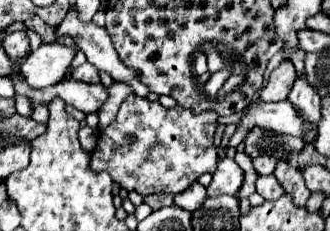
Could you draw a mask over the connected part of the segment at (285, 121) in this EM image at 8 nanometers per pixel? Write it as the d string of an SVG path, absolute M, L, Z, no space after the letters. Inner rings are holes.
M260 99L252 101L236 127L236 133L230 139L230 147L238 147L244 137L250 133L250 129L262 127L276 133L290 133L294 137L304 137L304 133L310 129L308 123L302 121L302 117L296 115L290 101L278 101L278 103L264 103Z

